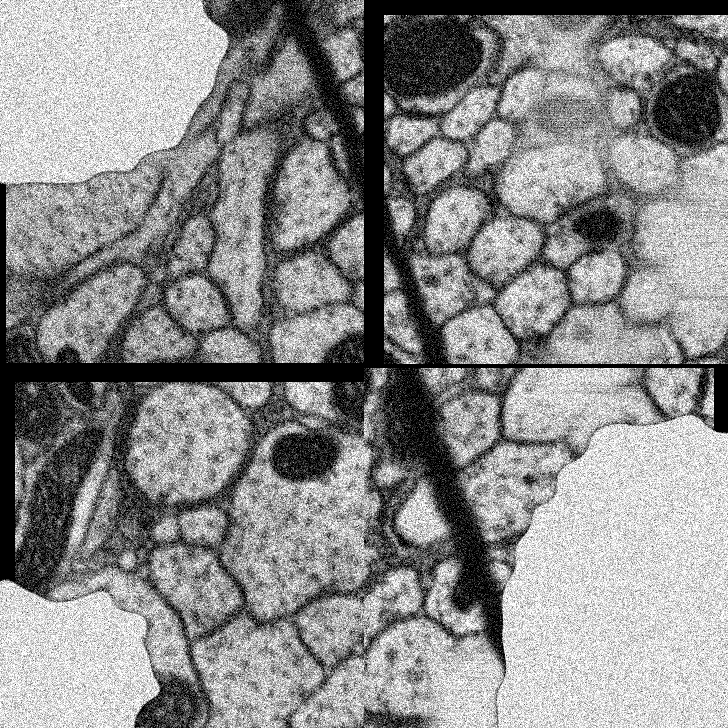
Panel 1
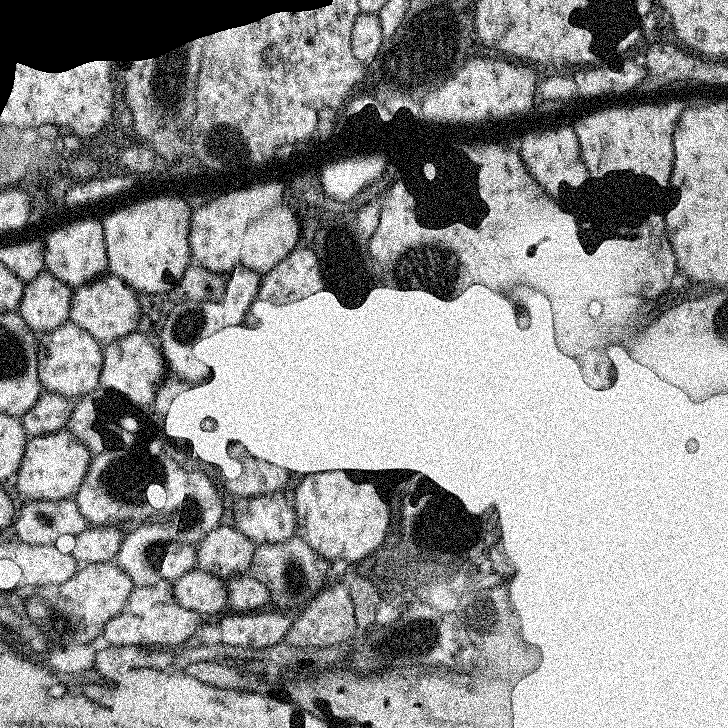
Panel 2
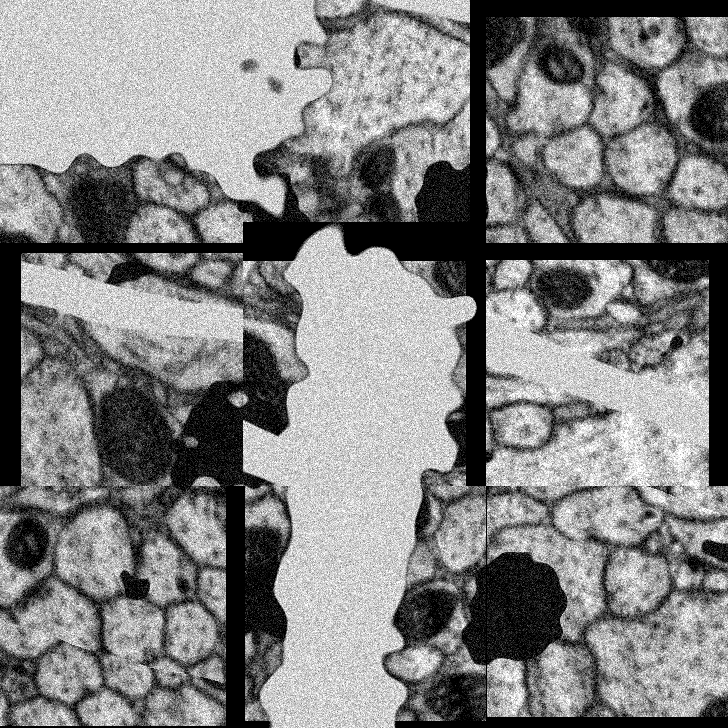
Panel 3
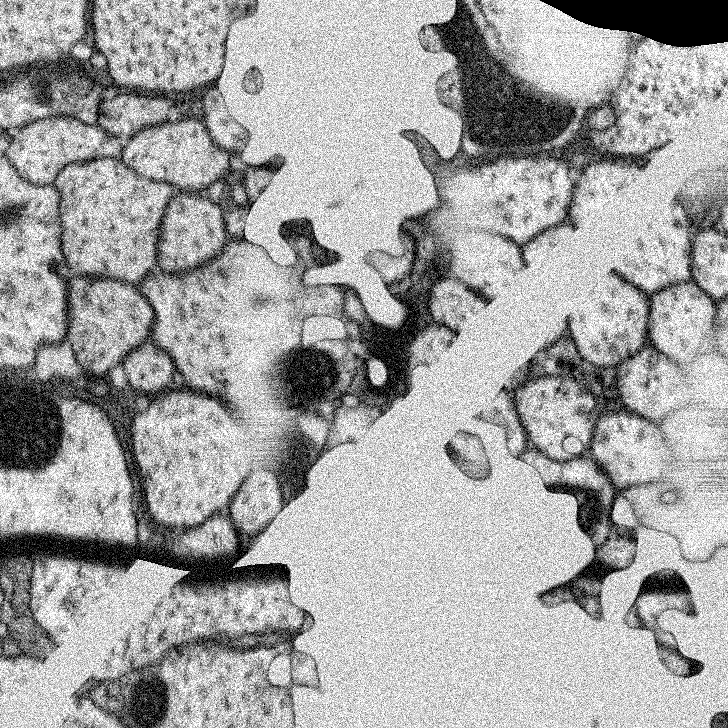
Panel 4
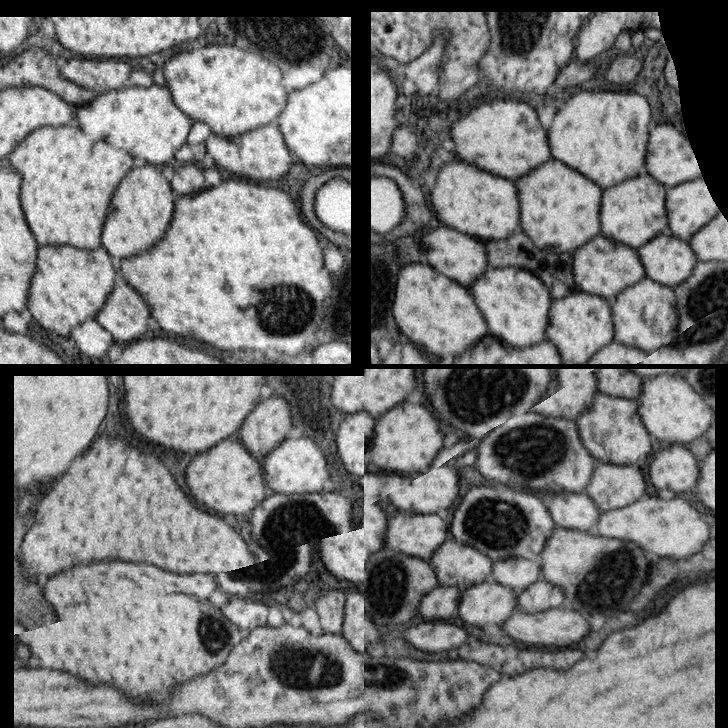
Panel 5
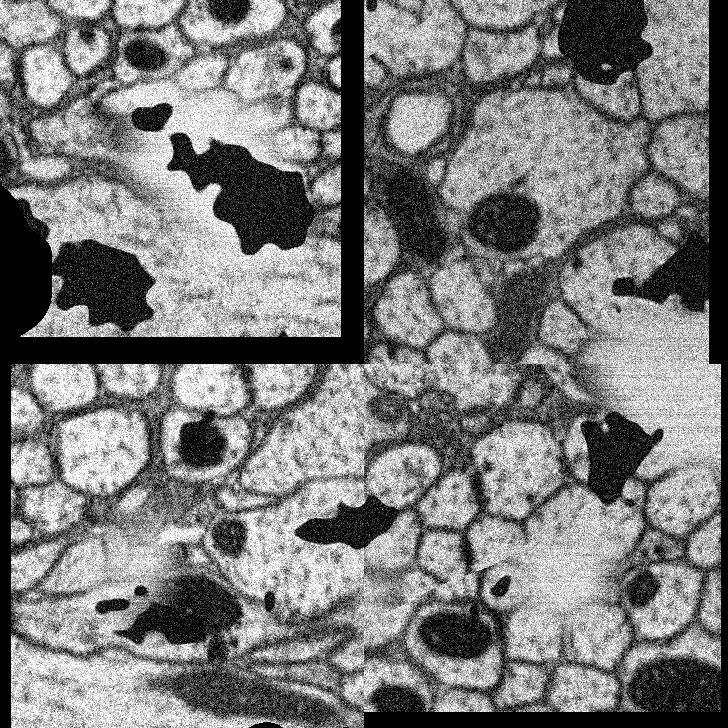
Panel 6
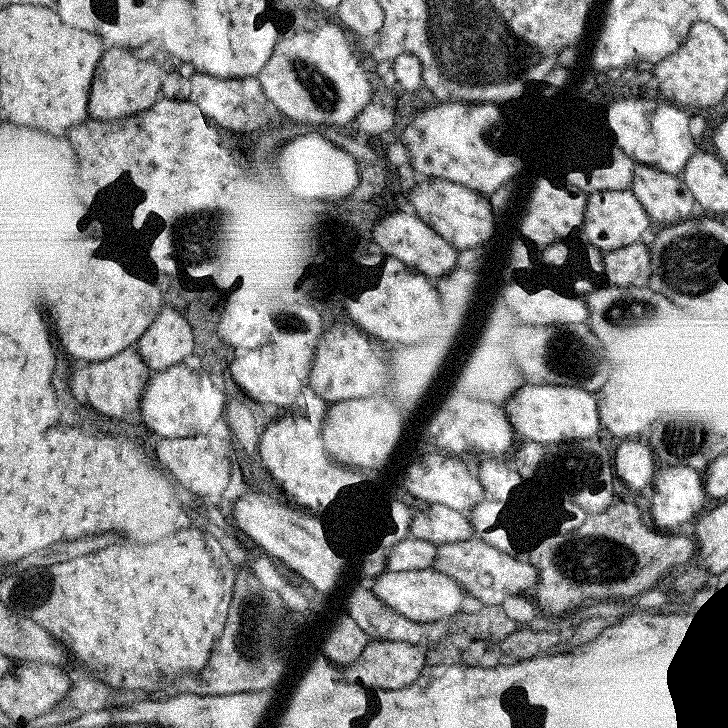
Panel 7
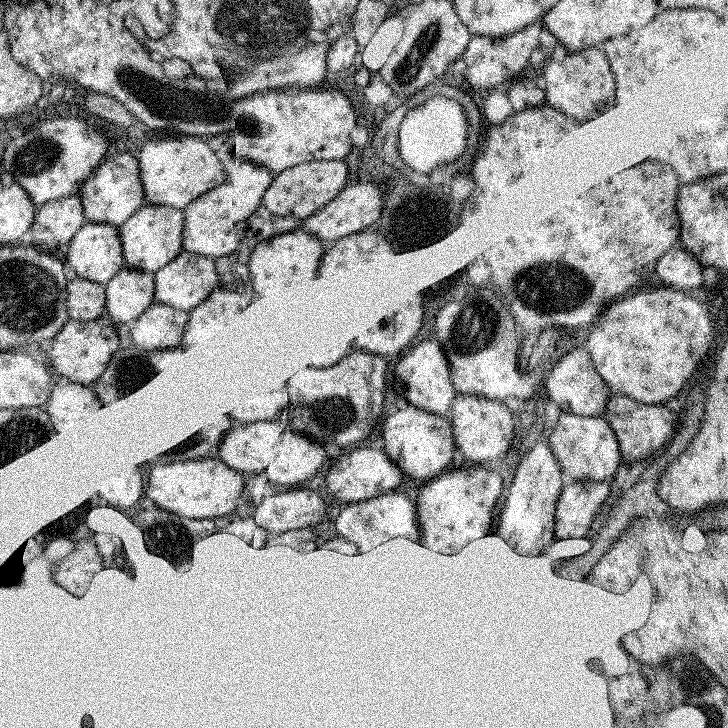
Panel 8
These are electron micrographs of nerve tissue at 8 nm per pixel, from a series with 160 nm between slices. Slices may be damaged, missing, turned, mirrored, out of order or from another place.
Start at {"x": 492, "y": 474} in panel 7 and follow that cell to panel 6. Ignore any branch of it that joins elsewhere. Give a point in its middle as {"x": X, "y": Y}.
{"x": 203, "y": 73}

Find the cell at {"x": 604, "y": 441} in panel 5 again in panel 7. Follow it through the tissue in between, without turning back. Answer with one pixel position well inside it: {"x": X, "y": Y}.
{"x": 547, "y": 413}

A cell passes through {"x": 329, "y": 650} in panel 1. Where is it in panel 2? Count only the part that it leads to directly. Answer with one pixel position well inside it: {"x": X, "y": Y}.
{"x": 550, "y": 150}

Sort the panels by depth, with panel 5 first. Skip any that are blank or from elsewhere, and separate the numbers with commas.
5, 2, 6, 4, 7, 3, 8, 1

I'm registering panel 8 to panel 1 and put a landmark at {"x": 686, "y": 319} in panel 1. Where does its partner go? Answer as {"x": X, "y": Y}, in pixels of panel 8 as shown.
{"x": 110, "y": 260}

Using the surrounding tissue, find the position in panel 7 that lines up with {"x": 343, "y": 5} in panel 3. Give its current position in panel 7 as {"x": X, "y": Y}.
{"x": 40, "y": 429}

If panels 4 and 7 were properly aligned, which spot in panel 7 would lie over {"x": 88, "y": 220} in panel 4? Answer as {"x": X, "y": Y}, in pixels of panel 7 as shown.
{"x": 27, "y": 76}

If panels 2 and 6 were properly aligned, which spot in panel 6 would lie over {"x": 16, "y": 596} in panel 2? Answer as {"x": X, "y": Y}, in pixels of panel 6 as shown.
{"x": 118, "y": 137}

